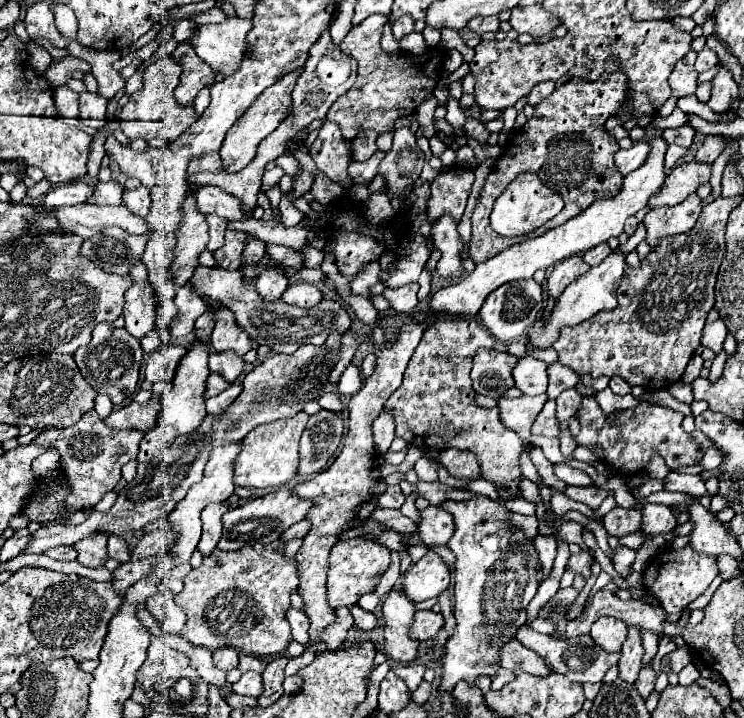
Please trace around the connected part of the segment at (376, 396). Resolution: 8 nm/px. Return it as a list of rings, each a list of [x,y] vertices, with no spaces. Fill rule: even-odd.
[[[406,323],[400,327],[396,339],[392,343],[386,345],[386,349],[376,351],[376,371],[372,377],[368,377],[362,385],[362,389],[352,397],[348,411],[350,411],[350,421],[348,421],[348,435],[344,439],[344,447],[340,451],[340,455],[334,459],[334,463],[326,469],[320,471],[318,475],[312,475],[310,479],[296,483],[292,487],[292,491],[300,497],[300,499],[310,499],[314,503],[314,507],[310,509],[310,513],[306,513],[306,519],[310,521],[310,531],[304,537],[304,543],[300,547],[300,551],[294,555],[296,563],[298,563],[298,577],[300,577],[300,585],[298,591],[304,599],[304,613],[308,615],[310,621],[310,629],[308,629],[308,637],[310,637],[310,645],[320,645],[320,637],[326,631],[328,625],[336,623],[336,611],[334,607],[330,607],[330,603],[326,603],[326,571],[328,571],[328,559],[330,559],[330,547],[340,539],[342,531],[350,529],[350,523],[356,521],[356,509],[358,505],[372,501],[374,495],[370,495],[370,487],[372,483],[376,483],[378,479],[372,477],[374,473],[374,457],[376,457],[376,445],[374,445],[374,435],[372,435],[372,423],[378,417],[378,413],[384,409],[384,403],[388,401],[388,397],[400,387],[402,383],[402,375],[406,371],[406,365],[414,353],[414,349],[420,343],[422,337],[422,327],[416,323]]]

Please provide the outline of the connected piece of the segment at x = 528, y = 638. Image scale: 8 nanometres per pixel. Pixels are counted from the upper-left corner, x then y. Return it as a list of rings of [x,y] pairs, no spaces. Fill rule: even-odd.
[[[522,625],[518,627],[516,631],[516,639],[526,645],[528,649],[536,651],[540,657],[546,659],[546,663],[562,673],[566,679],[570,681],[576,681],[576,683],[600,683],[602,677],[606,675],[606,671],[618,663],[620,659],[620,653],[610,653],[610,651],[602,651],[602,647],[598,647],[594,643],[594,639],[590,639],[590,635],[580,635],[580,637],[574,637],[574,639],[552,639],[550,635],[542,635],[534,629],[530,629],[528,625]]]

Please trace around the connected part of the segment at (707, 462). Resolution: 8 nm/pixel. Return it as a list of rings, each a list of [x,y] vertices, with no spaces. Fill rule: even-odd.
[[[710,447],[710,449],[706,449],[706,453],[702,455],[702,459],[698,461],[698,465],[702,467],[702,469],[706,469],[706,471],[712,471],[714,467],[718,467],[722,461],[720,461],[720,457],[722,457],[722,451],[718,451],[718,449],[714,449],[714,447]]]

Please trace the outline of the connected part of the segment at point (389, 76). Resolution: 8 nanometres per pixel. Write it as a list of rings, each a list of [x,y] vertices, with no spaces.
[[[374,13],[366,17],[362,23],[354,25],[352,31],[342,41],[342,51],[358,61],[358,77],[352,89],[330,107],[326,117],[340,125],[342,135],[346,139],[354,139],[358,131],[362,129],[374,129],[378,133],[394,129],[394,121],[398,117],[412,115],[416,107],[426,97],[432,95],[436,83],[442,77],[444,55],[436,47],[430,47],[422,55],[384,53],[380,49],[380,37],[382,37],[384,23],[386,23],[386,17]]]

